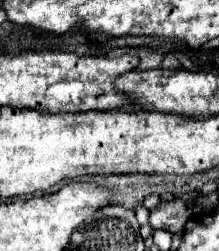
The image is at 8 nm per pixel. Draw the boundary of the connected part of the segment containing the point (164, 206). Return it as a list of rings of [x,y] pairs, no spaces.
[[[172,199],[172,201],[160,201],[156,207],[152,207],[148,223],[154,229],[182,233],[190,217],[192,217],[192,211],[186,207],[186,203],[182,199]]]

